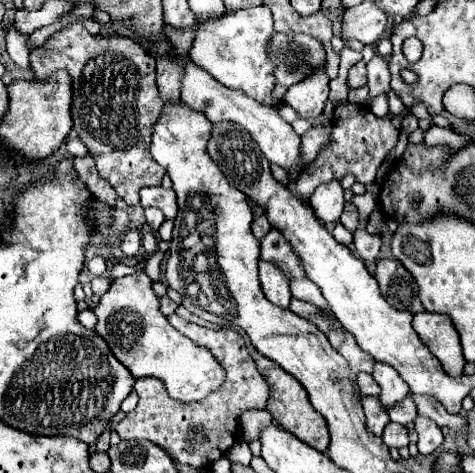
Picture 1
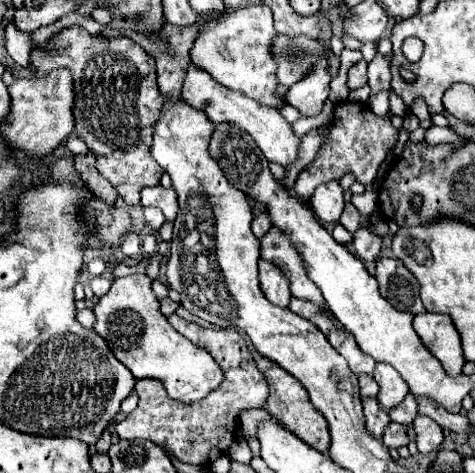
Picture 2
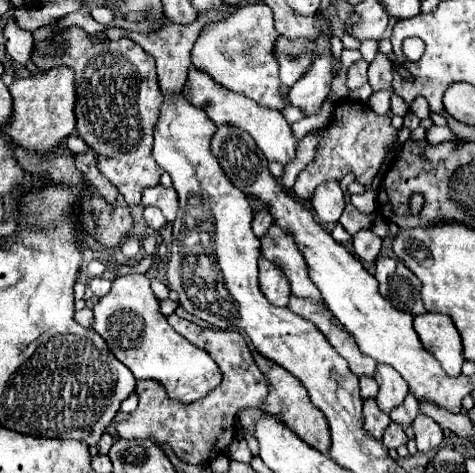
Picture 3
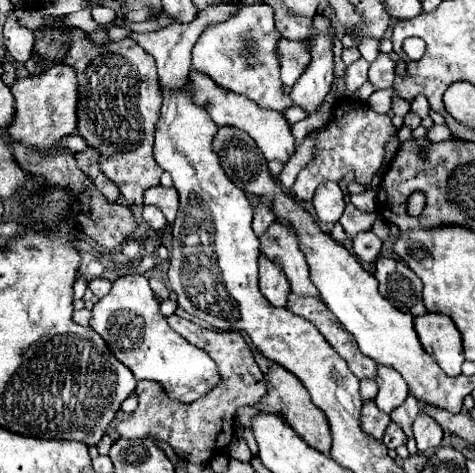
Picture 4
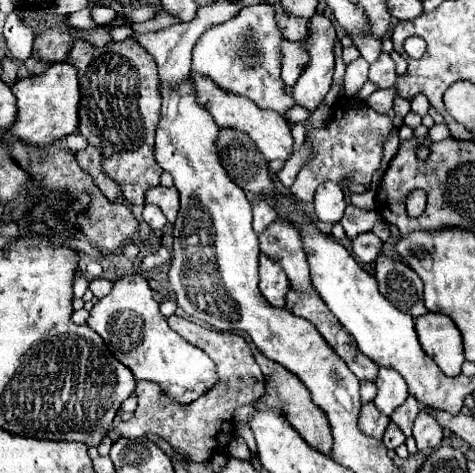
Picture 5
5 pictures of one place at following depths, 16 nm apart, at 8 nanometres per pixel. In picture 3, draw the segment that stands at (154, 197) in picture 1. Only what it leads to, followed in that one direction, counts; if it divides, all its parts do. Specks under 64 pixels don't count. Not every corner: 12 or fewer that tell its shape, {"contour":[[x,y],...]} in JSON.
{"contour":[[152,186],[142,192],[142,206],[156,206],[168,222],[178,212],[174,188]]}

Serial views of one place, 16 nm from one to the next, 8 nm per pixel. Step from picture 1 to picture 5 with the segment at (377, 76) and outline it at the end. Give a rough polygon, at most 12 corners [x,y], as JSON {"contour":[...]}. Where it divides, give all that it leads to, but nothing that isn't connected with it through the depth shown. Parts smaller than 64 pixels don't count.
{"contour":[[388,54],[370,64],[370,82],[392,88],[396,64]]}

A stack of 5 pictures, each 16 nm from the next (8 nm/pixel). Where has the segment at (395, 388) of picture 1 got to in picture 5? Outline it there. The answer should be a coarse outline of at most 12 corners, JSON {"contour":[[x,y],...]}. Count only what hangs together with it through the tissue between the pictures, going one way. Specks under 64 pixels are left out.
{"contour":[[380,366],[374,404],[388,416],[408,398],[404,378]]}

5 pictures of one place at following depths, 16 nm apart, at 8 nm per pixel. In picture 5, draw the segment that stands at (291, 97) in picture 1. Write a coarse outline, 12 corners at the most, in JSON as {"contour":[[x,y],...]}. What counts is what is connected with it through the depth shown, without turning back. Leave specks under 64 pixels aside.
{"contour":[[314,14],[292,98],[314,112],[332,86],[336,32]]}

